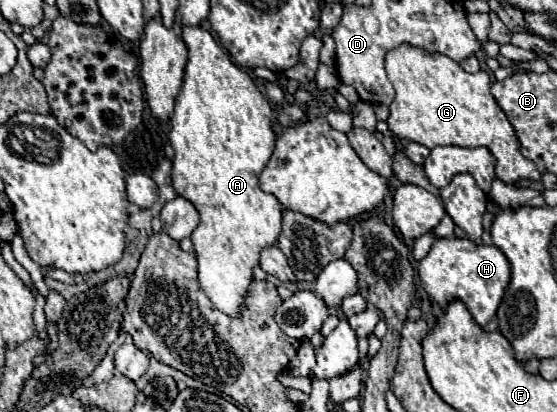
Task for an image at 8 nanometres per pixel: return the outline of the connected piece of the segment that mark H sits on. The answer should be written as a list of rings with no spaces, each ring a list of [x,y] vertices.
[[[436,239],[430,253],[418,263],[420,287],[428,293],[430,301],[442,311],[450,301],[462,301],[472,319],[484,327],[494,315],[502,301],[502,295],[510,283],[510,263],[496,245],[476,245],[470,239]]]

